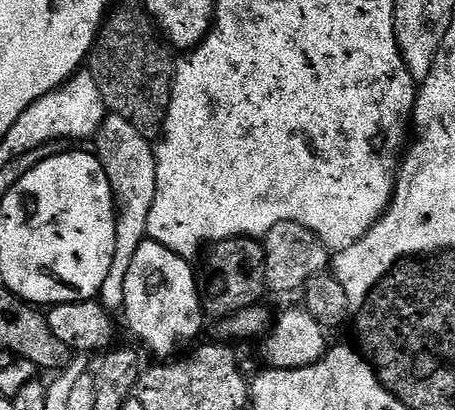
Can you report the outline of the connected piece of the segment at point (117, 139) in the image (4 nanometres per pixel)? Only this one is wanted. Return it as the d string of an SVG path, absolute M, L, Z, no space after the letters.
M113 114L107 115L106 121L100 126L98 135L92 141L92 148L100 166L104 166L104 174L108 174L118 214L116 254L112 258L112 270L108 270L108 278L104 280L100 293L100 303L107 312L114 314L122 308L124 302L124 278L128 278L132 254L136 254L136 250L140 250L142 243L148 239L148 216L152 212L152 202L156 202L155 149L148 137L132 126L132 122Z

